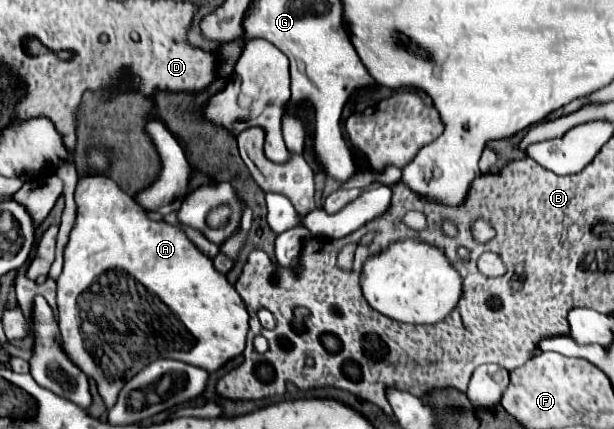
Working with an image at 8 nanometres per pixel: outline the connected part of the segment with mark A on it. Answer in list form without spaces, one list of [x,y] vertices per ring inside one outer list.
[[[85,176],[85,178],[81,178],[77,182],[75,202],[77,202],[77,220],[75,220],[75,226],[71,230],[69,244],[65,248],[63,272],[57,278],[57,308],[59,308],[59,318],[61,318],[61,334],[63,334],[63,342],[65,342],[65,352],[69,354],[69,358],[73,358],[73,362],[77,362],[77,366],[81,366],[81,370],[85,370],[85,374],[89,374],[89,378],[93,378],[97,382],[99,394],[103,396],[107,408],[111,408],[117,402],[117,394],[123,388],[123,384],[129,378],[133,378],[133,374],[141,372],[147,364],[151,364],[153,360],[159,360],[159,356],[161,358],[171,358],[171,360],[181,360],[181,362],[187,362],[191,366],[203,368],[207,372],[217,372],[225,362],[243,354],[245,338],[247,338],[247,332],[249,332],[249,314],[247,314],[245,302],[237,294],[235,286],[227,280],[227,276],[221,274],[219,270],[215,270],[211,258],[207,258],[185,236],[185,232],[181,228],[171,226],[163,220],[147,218],[147,212],[141,206],[137,206],[137,202],[133,202],[133,198],[129,194],[121,192],[121,188],[107,176]]]

